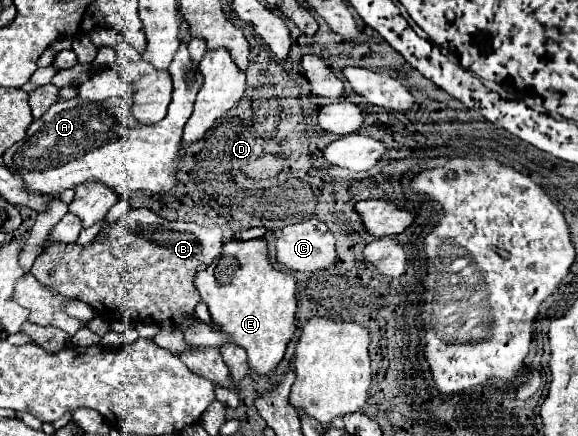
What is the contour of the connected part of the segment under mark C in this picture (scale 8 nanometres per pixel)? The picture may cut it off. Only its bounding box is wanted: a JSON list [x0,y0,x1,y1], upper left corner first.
[276,218,336,272]

